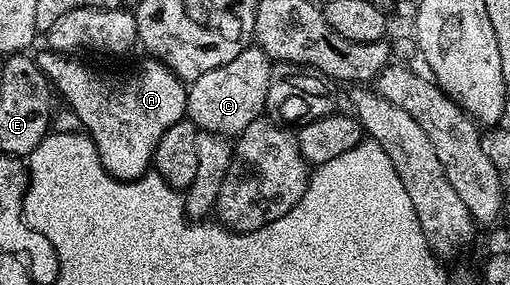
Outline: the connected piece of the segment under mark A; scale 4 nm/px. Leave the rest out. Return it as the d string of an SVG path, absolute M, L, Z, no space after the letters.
M45 51L37 54L36 60L40 71L46 74L51 86L70 104L72 112L78 116L83 130L94 141L98 148L100 163L112 174L117 181L137 181L151 168L156 151L156 143L160 143L160 135L172 127L172 123L183 120L187 116L186 98L187 86L182 78L167 65L157 59L146 59L135 73L122 77L117 81L114 77L101 77L94 69L89 69L82 61L77 61L74 55L67 55L57 51Z

